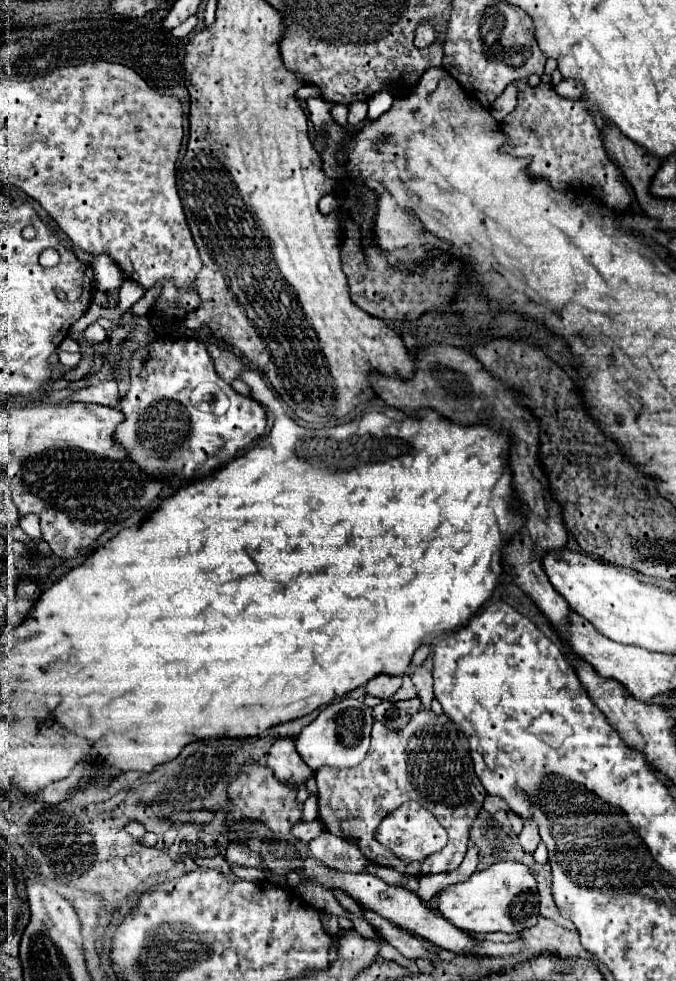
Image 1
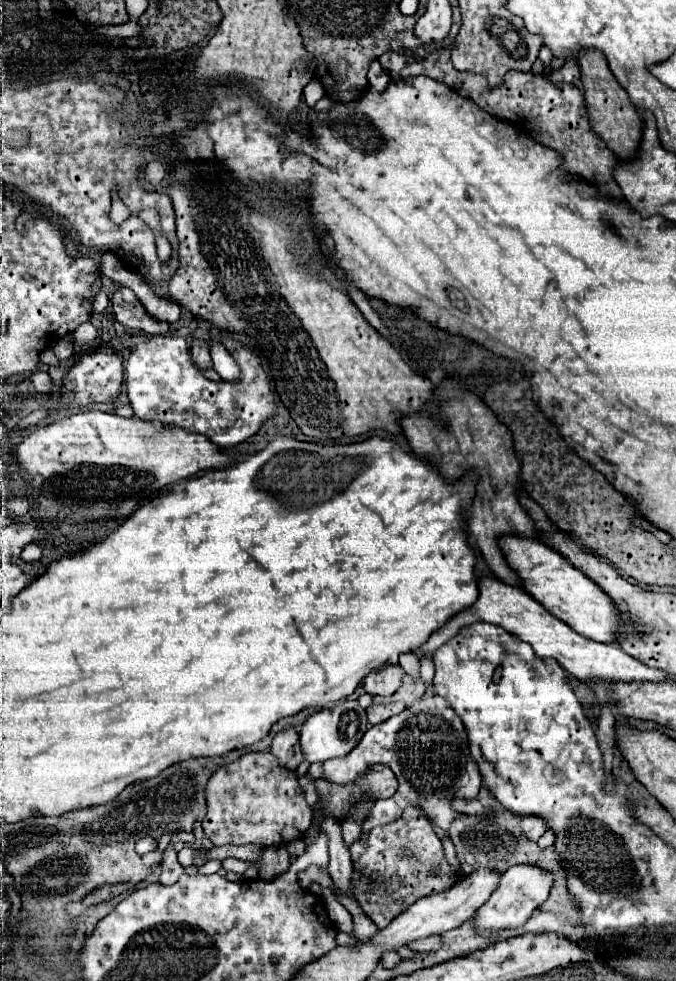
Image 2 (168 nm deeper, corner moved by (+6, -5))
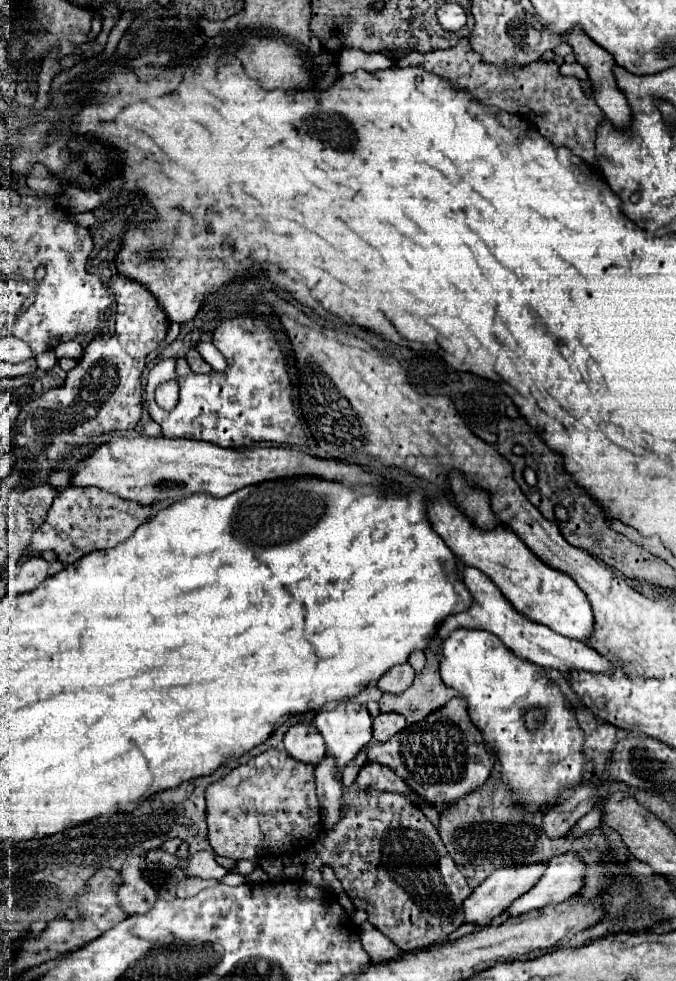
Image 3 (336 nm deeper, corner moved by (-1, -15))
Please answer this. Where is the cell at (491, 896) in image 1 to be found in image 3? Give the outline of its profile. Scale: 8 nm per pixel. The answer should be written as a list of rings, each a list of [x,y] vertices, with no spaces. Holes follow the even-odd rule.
[[[576,854],[552,858],[540,882],[530,892],[514,900],[512,906],[508,908],[508,914],[520,916],[524,912],[544,908],[548,904],[560,904],[570,900],[584,886],[584,876],[586,876],[584,862]]]

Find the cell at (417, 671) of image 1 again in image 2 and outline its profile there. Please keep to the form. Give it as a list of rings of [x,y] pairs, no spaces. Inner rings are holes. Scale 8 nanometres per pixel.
[[[401,654],[399,658],[399,666],[403,668],[405,674],[417,678],[419,676],[419,658],[415,654]]]

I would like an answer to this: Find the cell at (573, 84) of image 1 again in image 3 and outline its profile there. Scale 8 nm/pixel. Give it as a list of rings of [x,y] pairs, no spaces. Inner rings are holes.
[[[564,62],[564,64],[560,66],[560,72],[566,74],[566,76],[576,76],[578,80],[586,80],[586,78],[588,78],[586,70],[584,70],[578,62],[574,62],[574,64],[566,64],[566,62]]]

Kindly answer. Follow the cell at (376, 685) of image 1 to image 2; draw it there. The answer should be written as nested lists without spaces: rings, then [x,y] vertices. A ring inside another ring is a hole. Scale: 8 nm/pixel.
[[[385,666],[381,670],[371,672],[363,680],[363,688],[371,696],[389,698],[401,686],[401,678],[403,678],[403,670],[399,666]]]

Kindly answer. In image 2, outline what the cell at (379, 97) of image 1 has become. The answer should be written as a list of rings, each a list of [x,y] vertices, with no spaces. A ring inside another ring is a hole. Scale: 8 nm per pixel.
[[[375,60],[369,68],[369,84],[377,90],[377,92],[383,92],[387,90],[389,86],[389,72]]]

